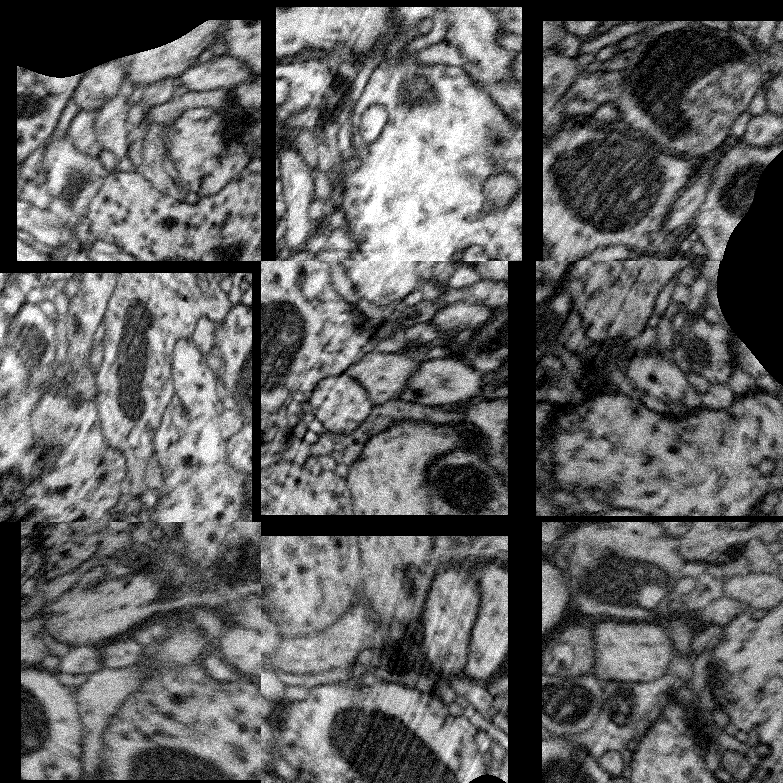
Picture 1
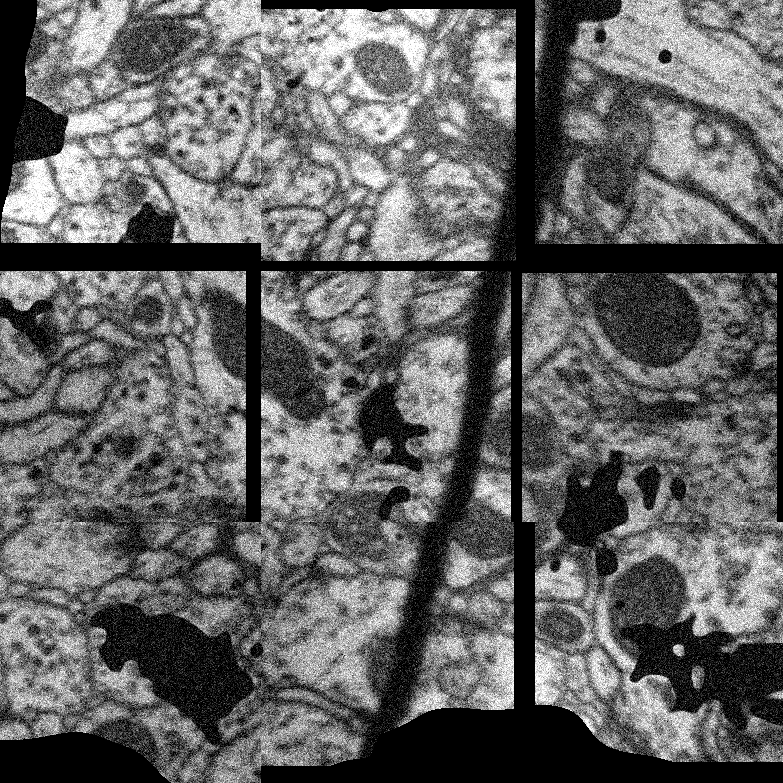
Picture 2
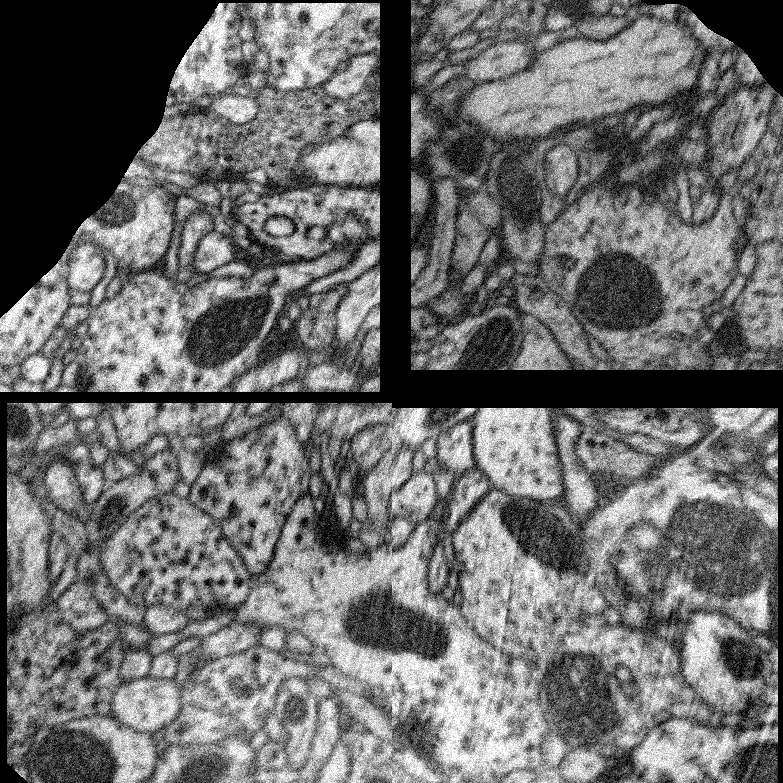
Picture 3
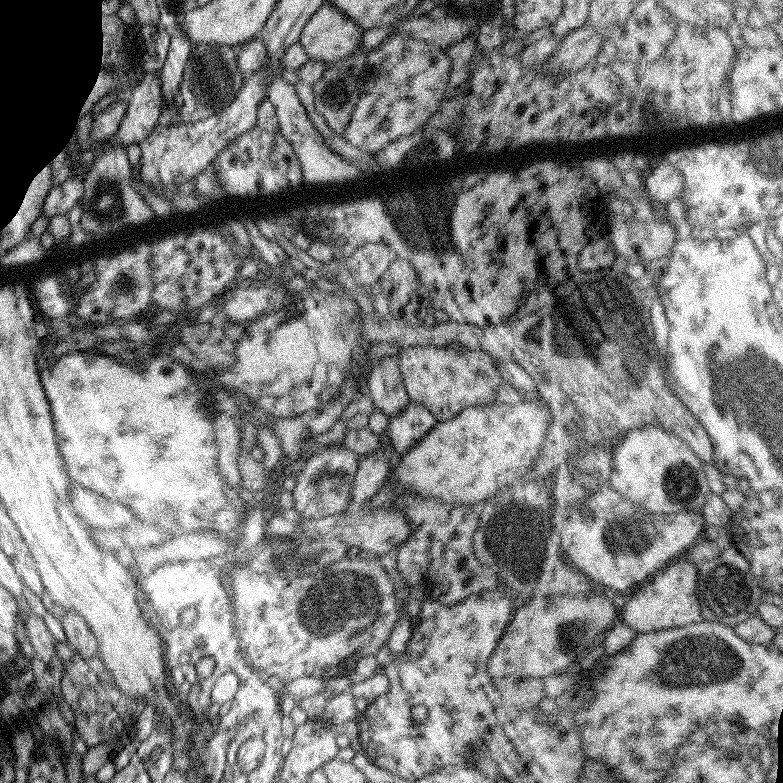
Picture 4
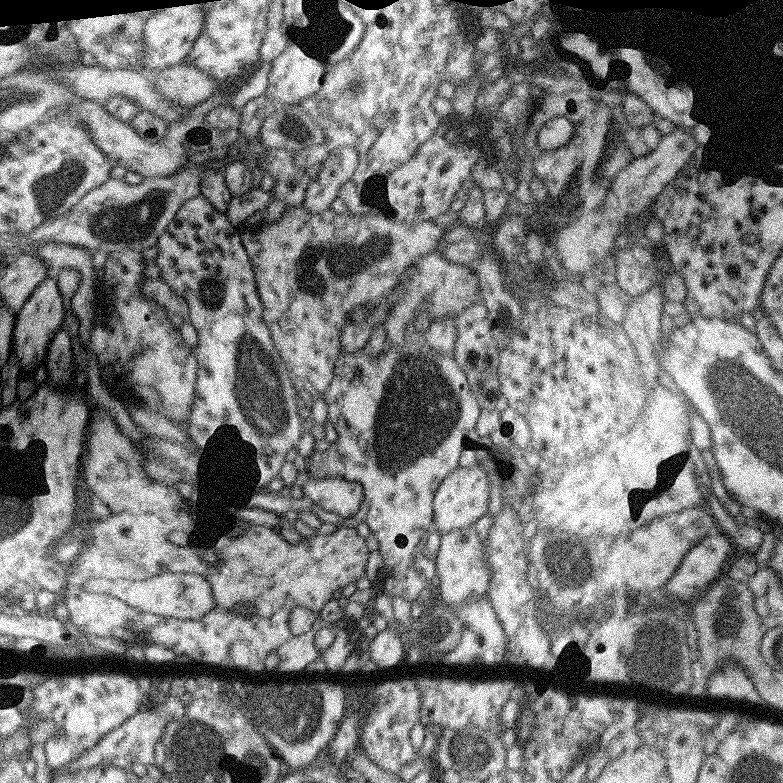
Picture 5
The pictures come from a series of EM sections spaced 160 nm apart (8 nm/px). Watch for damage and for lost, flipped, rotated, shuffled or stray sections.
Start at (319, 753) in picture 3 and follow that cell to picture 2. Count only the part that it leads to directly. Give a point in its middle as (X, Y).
(83, 390)

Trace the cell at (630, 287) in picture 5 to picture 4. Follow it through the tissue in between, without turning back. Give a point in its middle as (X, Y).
(668, 186)

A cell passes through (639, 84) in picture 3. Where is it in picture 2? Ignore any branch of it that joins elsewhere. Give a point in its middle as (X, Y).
(627, 23)

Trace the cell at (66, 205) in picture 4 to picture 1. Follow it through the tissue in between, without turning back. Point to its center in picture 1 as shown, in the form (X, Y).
(152, 169)

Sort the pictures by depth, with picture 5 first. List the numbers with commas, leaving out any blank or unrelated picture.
5, 1, 4, 2, 3

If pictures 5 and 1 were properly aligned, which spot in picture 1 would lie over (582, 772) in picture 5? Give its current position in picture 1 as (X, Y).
(776, 473)

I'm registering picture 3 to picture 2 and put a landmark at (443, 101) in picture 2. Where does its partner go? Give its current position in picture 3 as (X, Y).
(289, 296)

